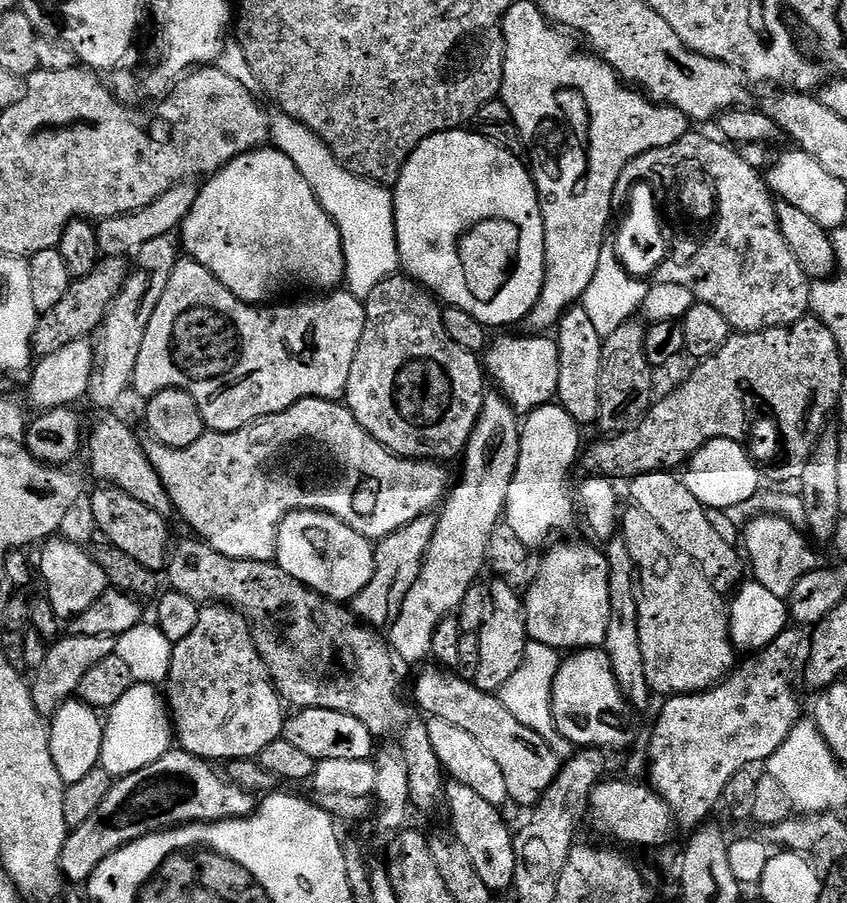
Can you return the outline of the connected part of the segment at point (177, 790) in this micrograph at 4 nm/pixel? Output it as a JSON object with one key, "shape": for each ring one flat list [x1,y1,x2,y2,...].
{"shape":[[169,750,156,762,151,762,144,769,130,773,129,776,119,777,113,783,108,797,82,822,82,826,71,829,68,833,68,841,62,850,60,867,67,879,91,881,94,870,110,854,114,854,119,848,125,848,130,842,138,838,146,838,155,832,166,832,169,828,180,828,183,824,212,824,215,820,240,820,244,816,251,816,258,807,258,800,251,792,232,783,227,775,215,772,209,761,191,756,183,750]]}

